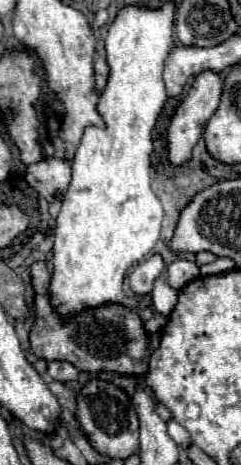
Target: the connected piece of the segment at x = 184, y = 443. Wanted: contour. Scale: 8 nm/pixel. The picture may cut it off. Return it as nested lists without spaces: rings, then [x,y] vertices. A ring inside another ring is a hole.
[[[174,420],[168,422],[168,434],[176,440],[176,444],[178,444],[180,448],[190,448],[190,446],[192,446],[190,432],[188,432],[184,426],[180,426],[178,422],[174,422]]]

